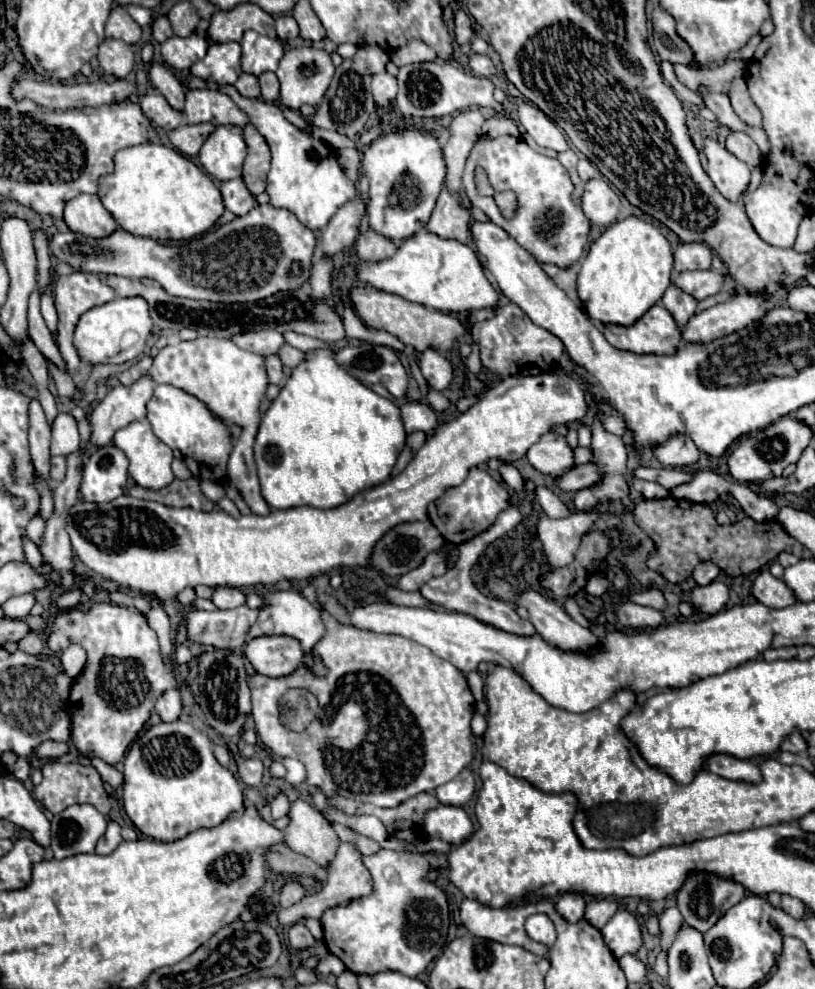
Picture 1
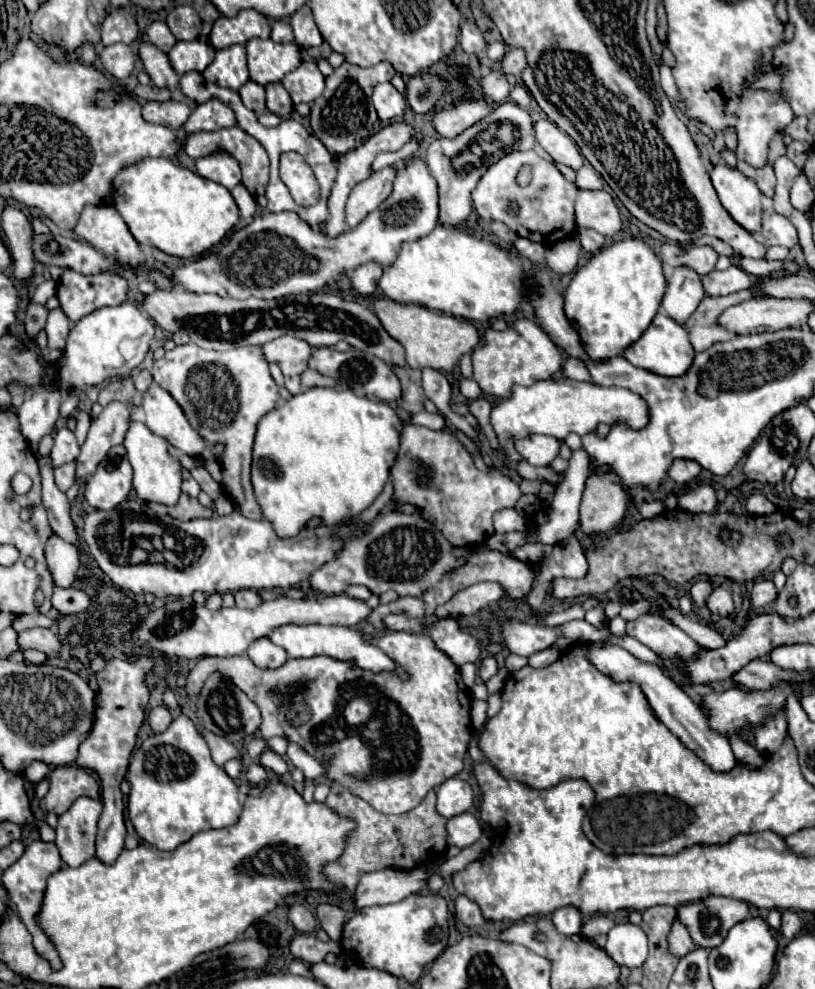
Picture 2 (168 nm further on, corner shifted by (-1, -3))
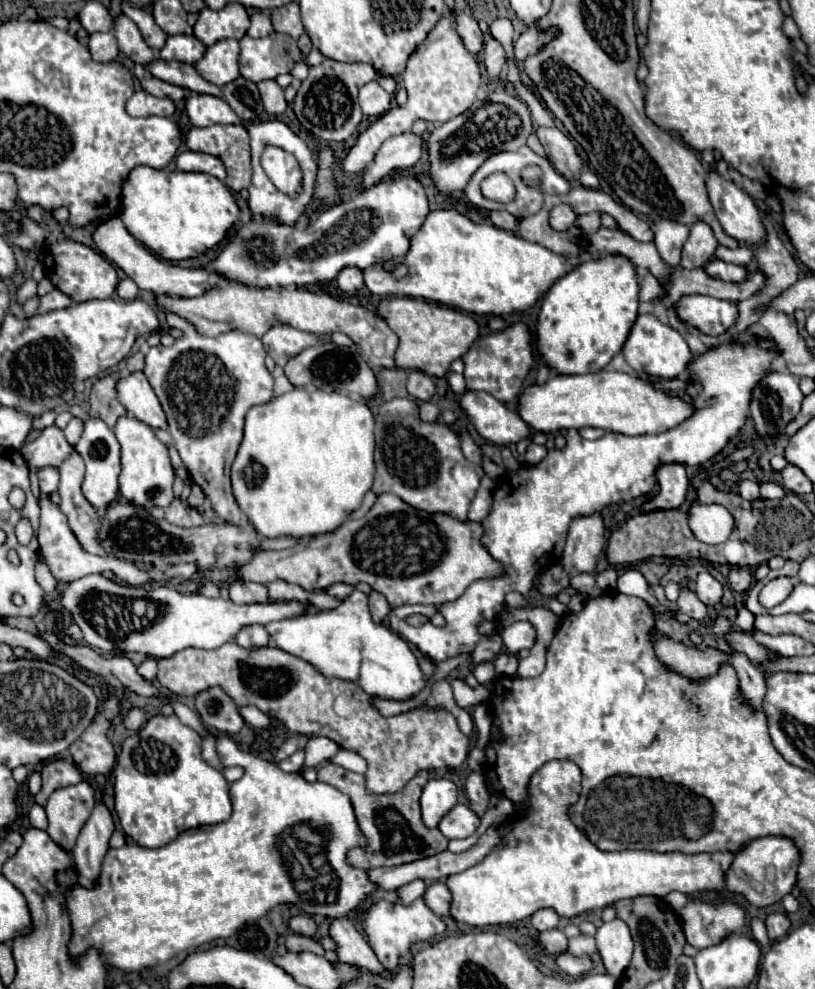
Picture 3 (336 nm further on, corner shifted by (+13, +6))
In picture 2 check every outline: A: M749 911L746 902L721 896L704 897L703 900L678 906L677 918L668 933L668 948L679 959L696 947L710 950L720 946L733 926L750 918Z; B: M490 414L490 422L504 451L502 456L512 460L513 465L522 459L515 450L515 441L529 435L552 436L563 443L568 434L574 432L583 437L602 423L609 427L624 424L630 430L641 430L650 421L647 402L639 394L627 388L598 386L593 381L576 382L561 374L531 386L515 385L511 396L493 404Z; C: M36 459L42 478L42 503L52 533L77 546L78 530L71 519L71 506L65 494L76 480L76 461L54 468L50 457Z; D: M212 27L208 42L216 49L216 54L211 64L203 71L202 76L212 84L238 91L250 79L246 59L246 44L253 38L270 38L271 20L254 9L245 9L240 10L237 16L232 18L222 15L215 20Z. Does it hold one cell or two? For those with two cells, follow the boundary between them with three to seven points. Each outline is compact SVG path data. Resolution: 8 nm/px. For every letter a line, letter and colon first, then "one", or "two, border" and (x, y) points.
A: two, border (677, 917), (688, 932), (696, 946)
B: one
C: two, border (54, 468), (54, 483), (64, 493)
D: two, border (245, 45), (234, 44), (216, 50)

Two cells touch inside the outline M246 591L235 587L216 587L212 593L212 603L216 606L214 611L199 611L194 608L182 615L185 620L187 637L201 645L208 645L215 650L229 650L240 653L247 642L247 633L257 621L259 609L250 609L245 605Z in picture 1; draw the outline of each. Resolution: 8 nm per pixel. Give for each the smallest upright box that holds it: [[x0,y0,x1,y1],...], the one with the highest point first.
[[211,587,246,609],[182,605,259,653]]

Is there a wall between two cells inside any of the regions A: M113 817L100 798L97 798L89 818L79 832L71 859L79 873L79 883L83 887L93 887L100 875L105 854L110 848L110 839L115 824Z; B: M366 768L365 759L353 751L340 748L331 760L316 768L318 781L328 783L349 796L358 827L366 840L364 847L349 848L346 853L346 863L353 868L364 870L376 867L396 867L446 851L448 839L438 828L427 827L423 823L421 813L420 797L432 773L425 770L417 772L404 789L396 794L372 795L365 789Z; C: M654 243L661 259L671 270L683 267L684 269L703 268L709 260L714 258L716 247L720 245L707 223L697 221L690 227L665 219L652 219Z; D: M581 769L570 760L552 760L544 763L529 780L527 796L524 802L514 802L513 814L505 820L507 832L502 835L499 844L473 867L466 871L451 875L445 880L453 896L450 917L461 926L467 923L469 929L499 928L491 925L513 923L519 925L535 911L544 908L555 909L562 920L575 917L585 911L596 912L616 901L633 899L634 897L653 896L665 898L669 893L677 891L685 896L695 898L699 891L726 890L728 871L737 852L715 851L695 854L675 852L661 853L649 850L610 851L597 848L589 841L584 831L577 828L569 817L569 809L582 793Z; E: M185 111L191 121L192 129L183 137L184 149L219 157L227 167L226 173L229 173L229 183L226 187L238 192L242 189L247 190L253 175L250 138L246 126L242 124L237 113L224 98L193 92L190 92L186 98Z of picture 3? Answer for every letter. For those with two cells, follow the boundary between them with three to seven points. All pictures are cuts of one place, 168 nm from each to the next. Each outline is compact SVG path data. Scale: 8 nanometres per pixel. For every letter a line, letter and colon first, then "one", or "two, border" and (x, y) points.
A: one
B: two, border (328, 761), (346, 768), (363, 774)
C: two, border (689, 227), (688, 235), (682, 244), (680, 253), (681, 265)
D: one
E: two, border (240, 122), (216, 123), (192, 127)

